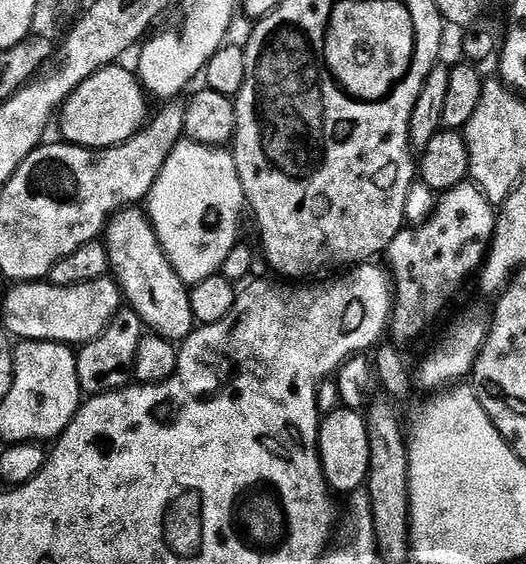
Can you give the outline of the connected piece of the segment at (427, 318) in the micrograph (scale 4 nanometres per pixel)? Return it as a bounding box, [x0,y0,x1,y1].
[387,180,498,344]

